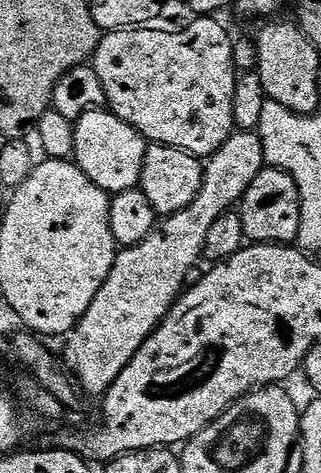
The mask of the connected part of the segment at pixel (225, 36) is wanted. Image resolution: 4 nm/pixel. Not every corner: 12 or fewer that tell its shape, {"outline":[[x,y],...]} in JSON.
{"outline":[[214,16],[103,33],[106,106],[209,156],[235,133],[235,43]]}

